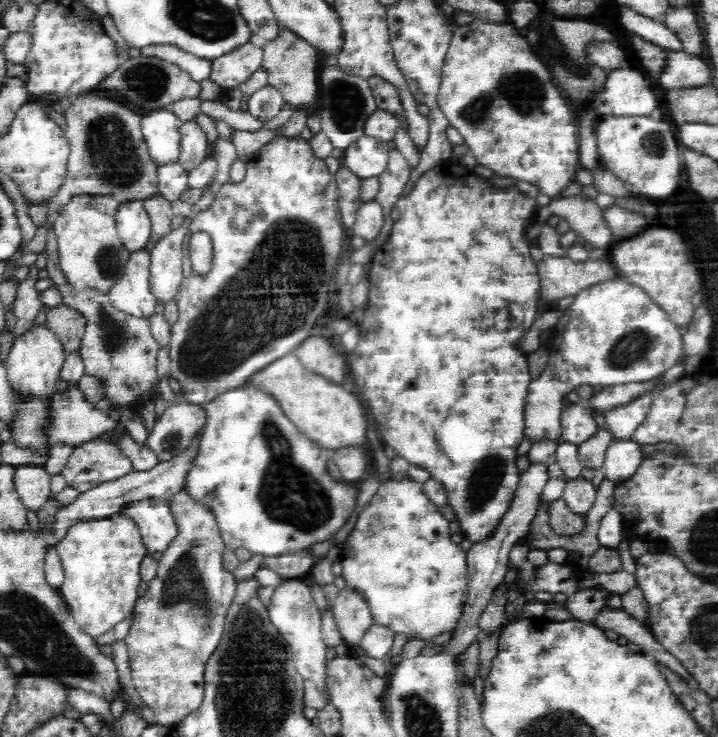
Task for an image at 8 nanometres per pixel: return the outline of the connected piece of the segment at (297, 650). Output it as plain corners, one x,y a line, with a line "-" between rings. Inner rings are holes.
283,579
274,589
267,613
271,623
286,639
300,676
307,683
314,684
316,689
324,693
324,696
329,700
331,695
327,694
327,644
321,635
321,614
311,595
310,587
297,579

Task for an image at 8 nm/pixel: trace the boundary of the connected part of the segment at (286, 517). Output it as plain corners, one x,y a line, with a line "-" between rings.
248,383
220,394
202,407
206,424
199,438
199,452
187,472
183,490
215,515
225,548
232,551
246,548
252,554
265,557
280,556
332,539
346,524
356,508
358,482
356,489
352,489
330,476
326,462
332,452
320,448
300,432
268,392

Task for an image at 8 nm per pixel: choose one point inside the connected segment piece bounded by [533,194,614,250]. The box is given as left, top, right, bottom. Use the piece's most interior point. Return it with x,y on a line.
584,216

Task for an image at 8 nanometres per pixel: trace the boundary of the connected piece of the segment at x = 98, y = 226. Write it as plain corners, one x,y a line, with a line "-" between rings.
83,194
71,198
68,204
56,216
53,231
56,235
58,248
58,261
62,274
67,283
72,287
87,287
107,294
124,277
124,266
130,258
130,253
124,248
115,227
115,214
119,209
119,203
112,196
100,196

